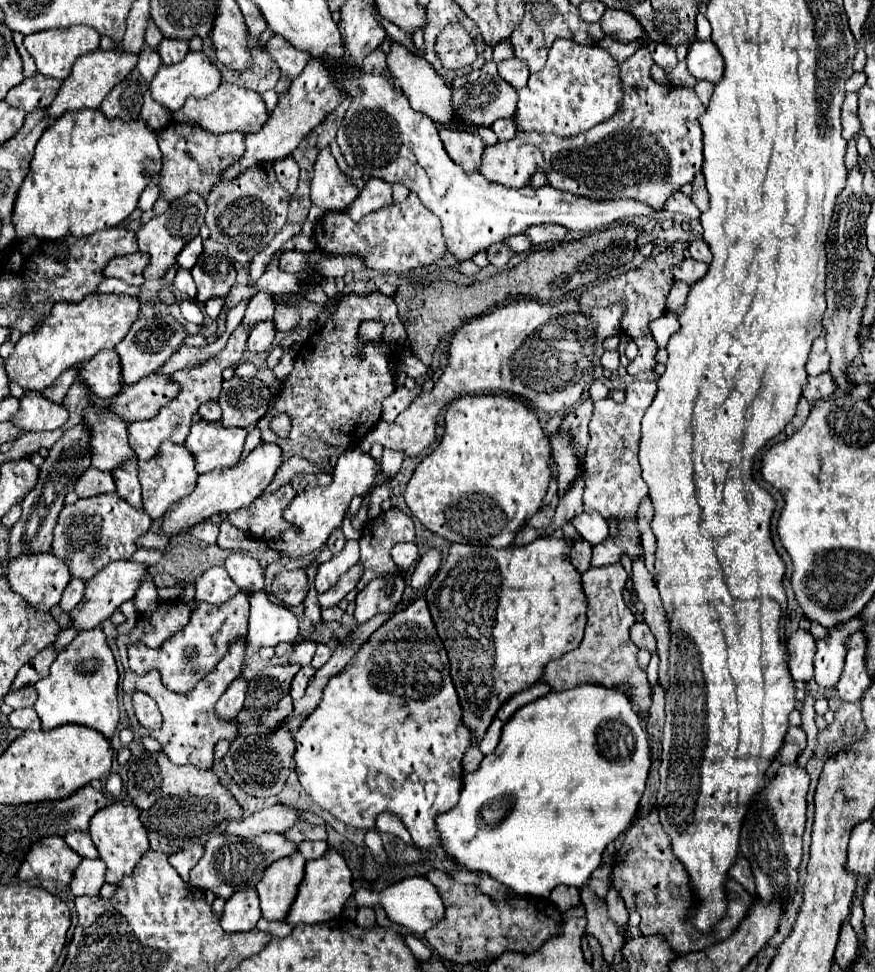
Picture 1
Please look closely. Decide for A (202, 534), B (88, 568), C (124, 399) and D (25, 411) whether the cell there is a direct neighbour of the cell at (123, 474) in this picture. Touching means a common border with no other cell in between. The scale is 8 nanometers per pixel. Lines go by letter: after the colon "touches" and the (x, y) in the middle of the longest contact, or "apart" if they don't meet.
A: apart
B: touches (127, 500)
C: apart
D: apart

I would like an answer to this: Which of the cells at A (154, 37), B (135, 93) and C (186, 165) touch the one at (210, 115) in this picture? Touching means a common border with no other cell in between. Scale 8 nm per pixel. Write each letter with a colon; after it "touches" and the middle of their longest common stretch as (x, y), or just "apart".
A: apart
B: apart
C: touches (217, 133)

